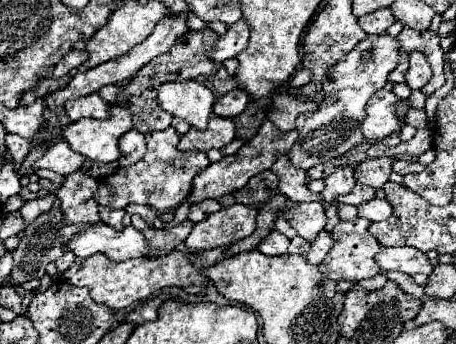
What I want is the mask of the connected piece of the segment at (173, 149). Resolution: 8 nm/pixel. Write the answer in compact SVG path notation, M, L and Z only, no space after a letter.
M173 127L165 131L147 133L145 139L147 139L147 151L137 163L129 167L121 167L113 175L103 177L99 181L99 189L93 195L99 205L123 209L129 203L143 203L143 205L153 205L159 211L167 211L185 201L185 197L189 195L193 177L199 175L209 165L209 159L205 157L205 153L177 149L179 133Z

